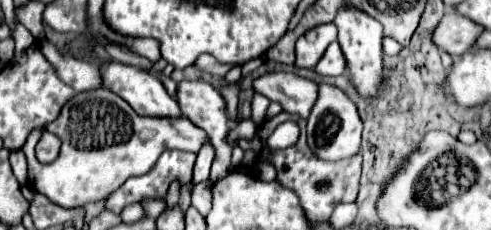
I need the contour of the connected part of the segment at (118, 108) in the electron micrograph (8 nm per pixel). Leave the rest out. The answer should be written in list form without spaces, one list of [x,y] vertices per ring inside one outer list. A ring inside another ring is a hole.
[[[100,87],[74,95],[60,111],[58,119],[46,127],[62,139],[58,157],[44,165],[36,159],[36,143],[42,131],[32,131],[22,151],[28,161],[28,183],[32,171],[32,187],[50,197],[60,207],[74,209],[86,203],[108,199],[128,177],[148,173],[164,149],[198,153],[206,141],[206,133],[188,117],[142,117],[116,93]]]

